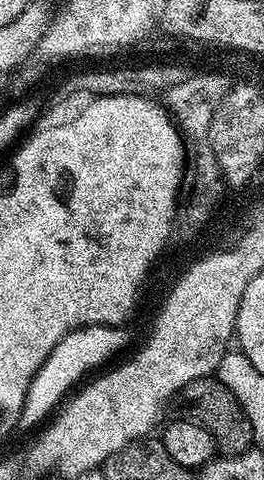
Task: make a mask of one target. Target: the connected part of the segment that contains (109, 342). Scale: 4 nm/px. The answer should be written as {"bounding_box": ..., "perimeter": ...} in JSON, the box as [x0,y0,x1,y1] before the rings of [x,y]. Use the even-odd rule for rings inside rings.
{"bounding_box":[17,325,130,430],"perimeter":[[[90,325],[73,330],[63,340],[57,342],[56,348],[48,359],[37,370],[25,393],[24,407],[18,417],[17,427],[28,430],[38,425],[46,416],[65,399],[64,394],[80,379],[85,379],[88,372],[101,369],[102,364],[122,351],[130,342],[130,336],[125,327]],[[86,375],[86,376],[85,376]],[[64,396],[64,397],[63,397]]]}

